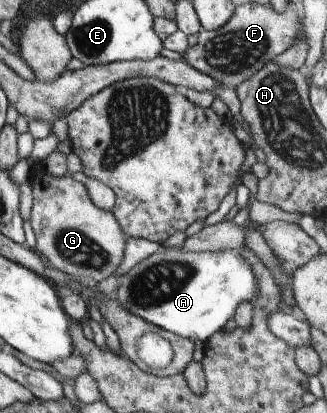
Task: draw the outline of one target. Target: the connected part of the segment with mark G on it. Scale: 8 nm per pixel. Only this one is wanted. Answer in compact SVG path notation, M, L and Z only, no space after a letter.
M37 165L34 170L30 169L28 183L31 185L29 222L35 237L34 250L42 253L52 268L80 283L88 283L88 279L99 282L114 273L122 259L127 237L110 212L92 205L85 185L71 177L54 177L46 172L42 165Z

